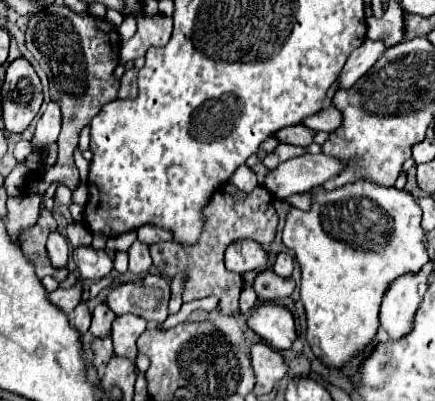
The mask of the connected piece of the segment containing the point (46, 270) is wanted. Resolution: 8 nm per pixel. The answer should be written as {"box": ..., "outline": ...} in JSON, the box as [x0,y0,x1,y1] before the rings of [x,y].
{"box":[19,209,67,281],"outline":[[[43,209],[37,225],[21,233],[21,237],[19,237],[21,245],[19,247],[25,253],[25,257],[35,265],[35,273],[37,273],[39,279],[43,279],[45,275],[51,275],[57,281],[63,281],[67,277],[67,271],[51,267],[49,255],[45,251],[45,241],[49,237],[49,233],[55,231],[55,229],[57,229],[57,221],[53,219],[53,215],[49,211]]]}

